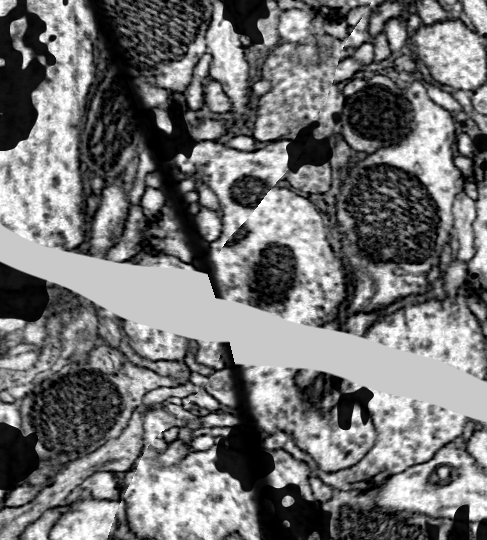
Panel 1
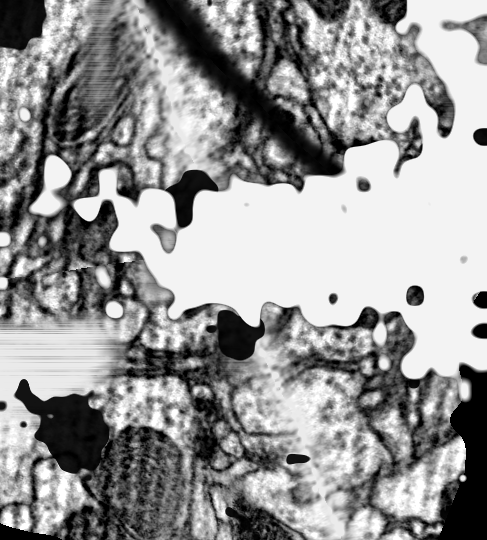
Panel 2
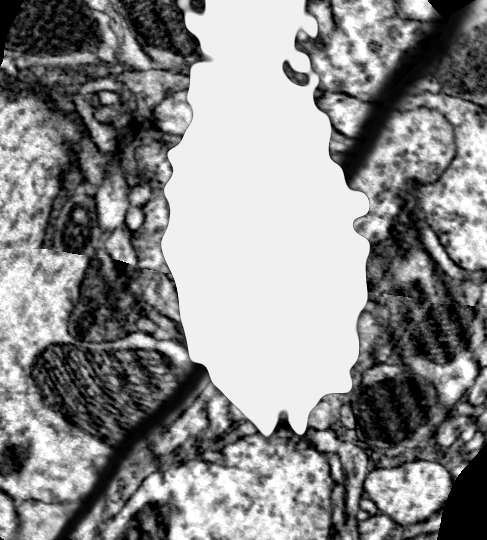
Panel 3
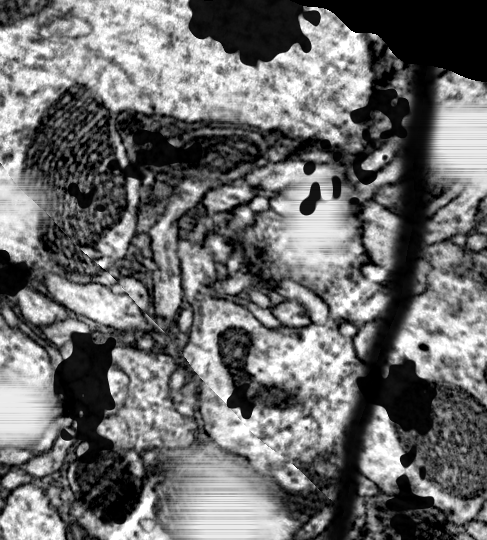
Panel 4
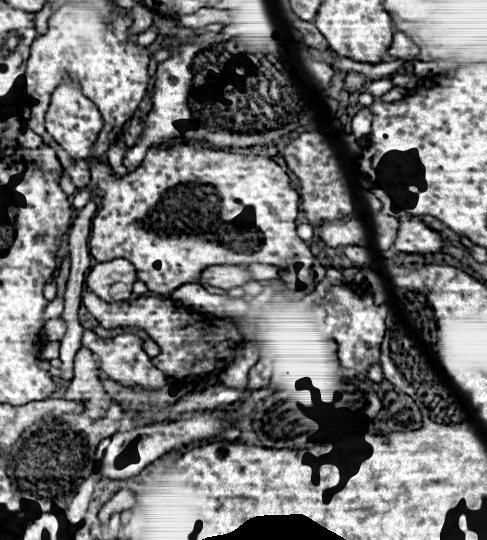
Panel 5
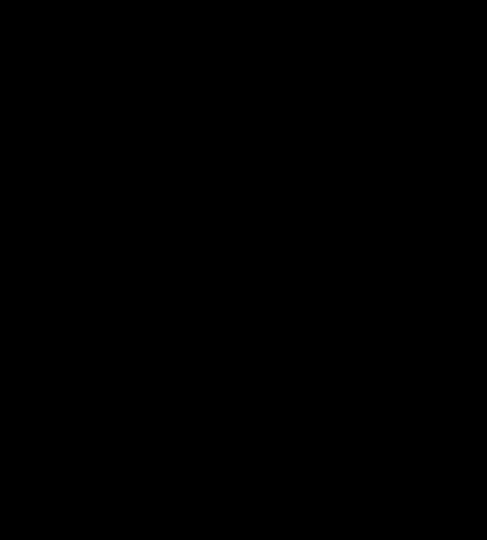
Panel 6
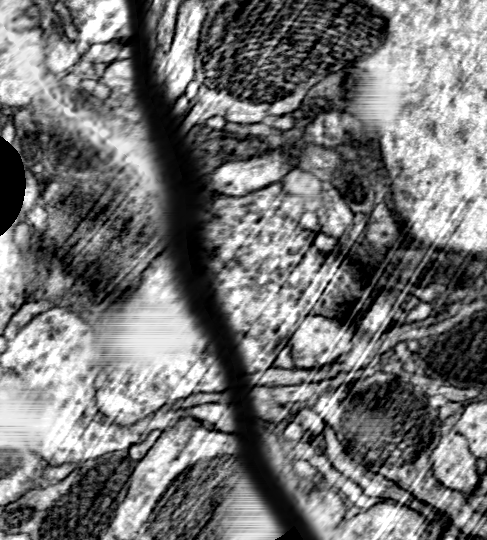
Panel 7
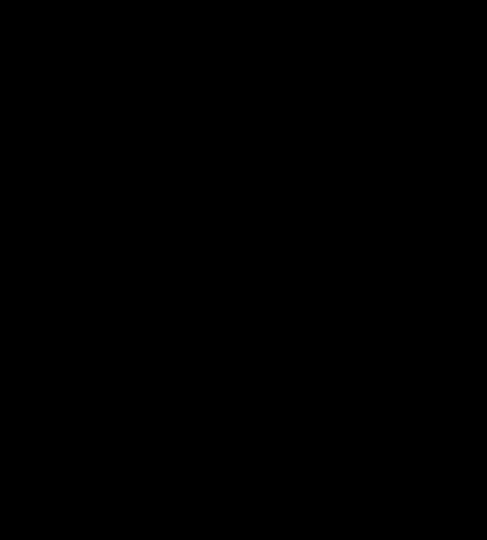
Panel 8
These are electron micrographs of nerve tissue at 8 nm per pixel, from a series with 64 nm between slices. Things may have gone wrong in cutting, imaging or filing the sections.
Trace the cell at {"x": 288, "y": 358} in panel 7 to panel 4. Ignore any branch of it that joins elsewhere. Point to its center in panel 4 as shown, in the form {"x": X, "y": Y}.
{"x": 373, "y": 272}

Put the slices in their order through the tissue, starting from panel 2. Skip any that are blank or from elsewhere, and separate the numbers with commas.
2, 5, 1, 4, 3, 7

